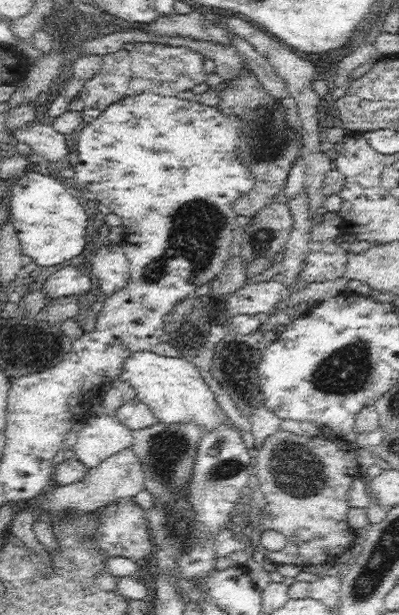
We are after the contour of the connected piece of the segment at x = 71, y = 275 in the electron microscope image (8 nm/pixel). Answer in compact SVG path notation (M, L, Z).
M71 265L59 269L53 273L43 287L43 293L51 299L57 297L67 297L69 295L79 296L91 290L91 281L84 271L80 271L78 266Z

